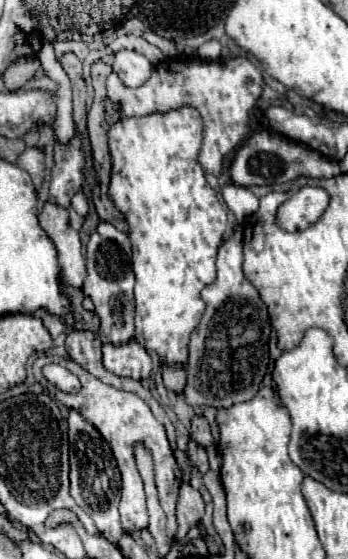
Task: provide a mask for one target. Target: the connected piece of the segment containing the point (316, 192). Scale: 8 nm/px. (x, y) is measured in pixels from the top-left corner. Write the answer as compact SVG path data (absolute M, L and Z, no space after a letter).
M304 186L278 208L277 224L284 230L304 230L324 214L328 204L330 194L324 188Z

